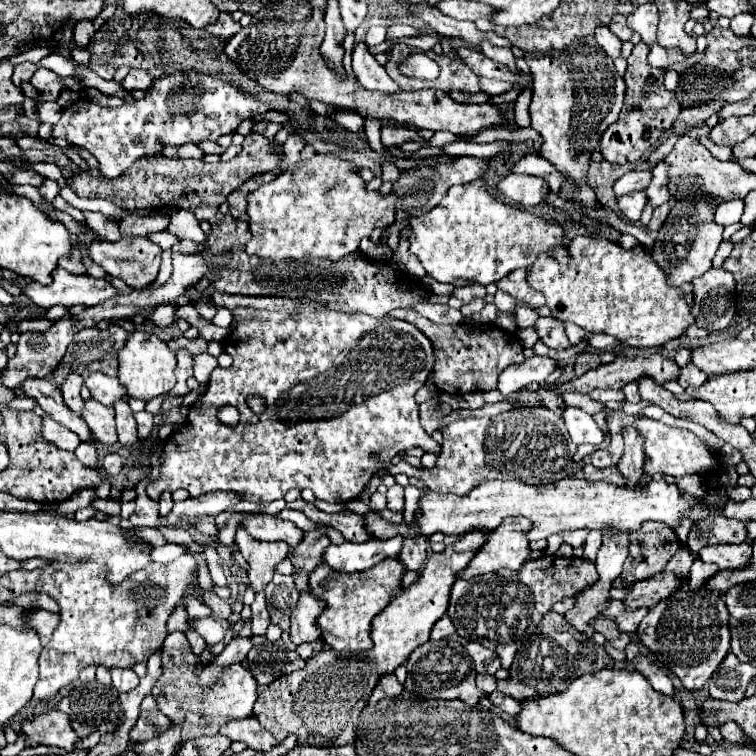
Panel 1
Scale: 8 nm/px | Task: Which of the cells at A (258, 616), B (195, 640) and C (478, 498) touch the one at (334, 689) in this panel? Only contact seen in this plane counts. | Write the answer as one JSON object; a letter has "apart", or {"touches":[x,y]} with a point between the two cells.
{"A":"apart","B":"apart","C":{"touches":[471,532]}}

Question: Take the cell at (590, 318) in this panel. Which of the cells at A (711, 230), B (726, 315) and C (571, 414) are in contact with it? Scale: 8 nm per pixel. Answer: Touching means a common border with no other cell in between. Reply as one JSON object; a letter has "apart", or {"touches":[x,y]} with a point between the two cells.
{"A":{"touches":[664,272]},"B":{"touches":[692,303]},"C":"apart"}

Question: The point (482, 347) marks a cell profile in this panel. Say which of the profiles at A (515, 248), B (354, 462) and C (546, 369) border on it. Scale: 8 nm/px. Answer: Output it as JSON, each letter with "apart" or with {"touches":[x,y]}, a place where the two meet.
{"A":"apart","B":{"touches":[421,333]},"C":{"touches":[506,369]}}

